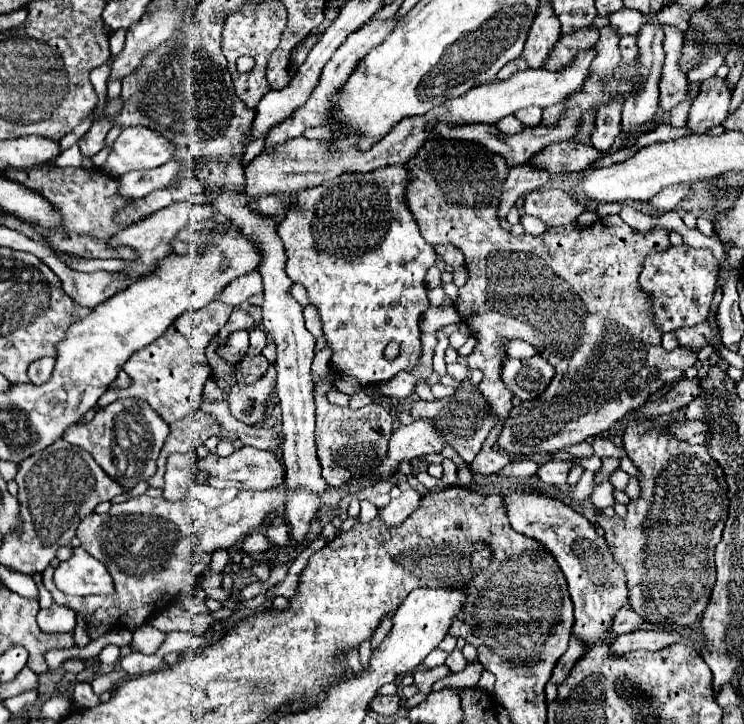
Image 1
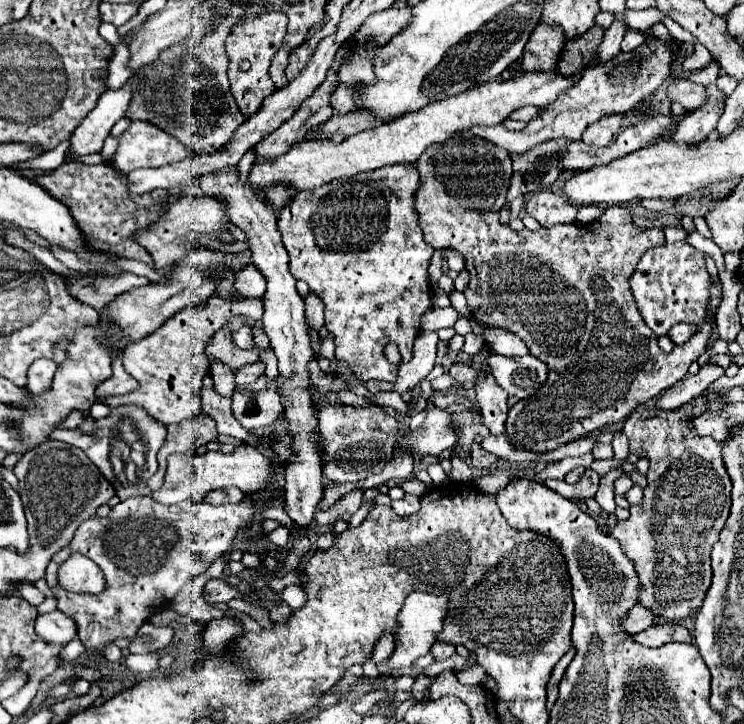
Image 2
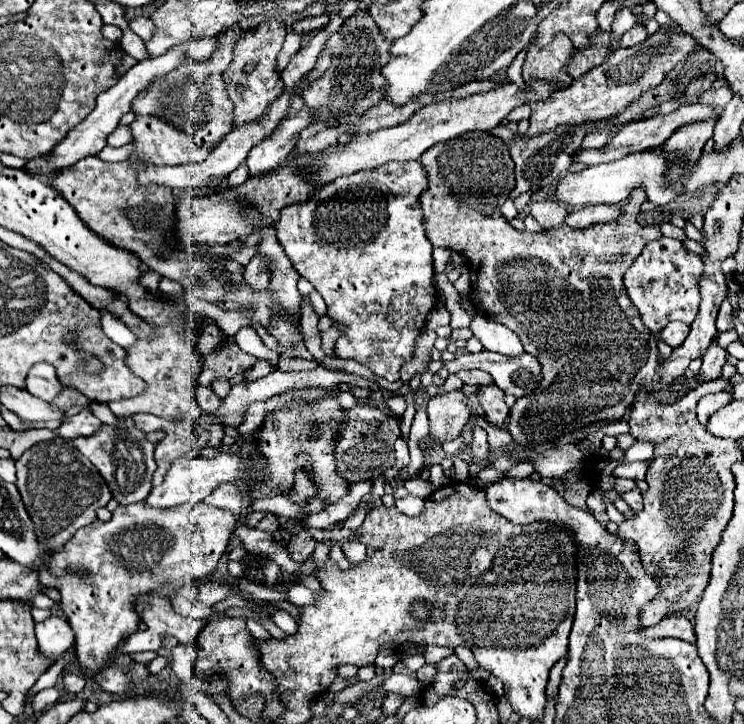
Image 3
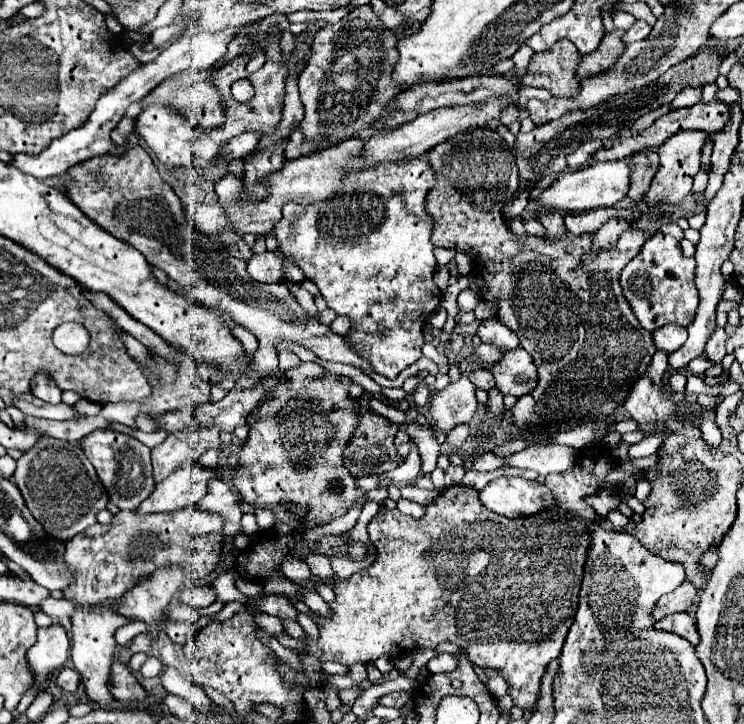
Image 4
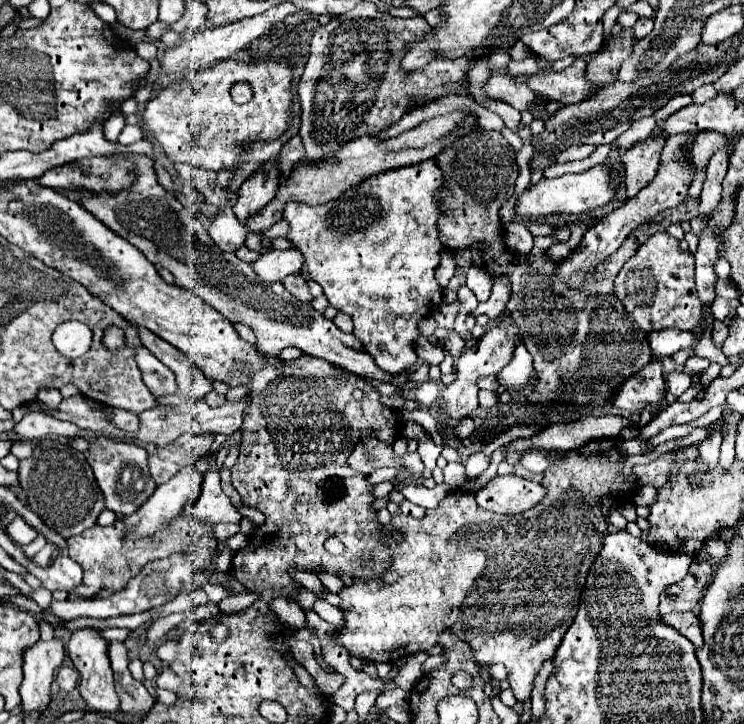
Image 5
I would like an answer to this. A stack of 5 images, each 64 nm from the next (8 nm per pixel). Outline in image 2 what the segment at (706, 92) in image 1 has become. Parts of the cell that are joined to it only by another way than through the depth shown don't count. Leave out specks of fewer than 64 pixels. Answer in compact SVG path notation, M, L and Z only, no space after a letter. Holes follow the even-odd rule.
M710 84L706 88L708 92L708 104L690 112L688 118L684 118L678 126L676 132L672 134L672 142L690 142L690 144L700 144L708 138L708 134L716 128L716 122L722 114L722 104L724 104L724 94L716 88L716 84Z

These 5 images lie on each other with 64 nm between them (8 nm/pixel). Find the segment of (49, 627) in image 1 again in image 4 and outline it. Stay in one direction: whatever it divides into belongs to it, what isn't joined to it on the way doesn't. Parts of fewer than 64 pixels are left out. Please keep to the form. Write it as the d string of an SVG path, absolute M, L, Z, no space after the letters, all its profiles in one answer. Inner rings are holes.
M62 626L38 630L38 642L26 652L28 668L34 674L34 686L44 682L56 668L68 660L68 636Z

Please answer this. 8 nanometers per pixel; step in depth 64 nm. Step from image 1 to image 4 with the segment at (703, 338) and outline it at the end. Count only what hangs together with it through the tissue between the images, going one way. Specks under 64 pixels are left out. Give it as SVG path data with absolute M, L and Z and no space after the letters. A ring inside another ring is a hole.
M662 326L660 330L652 332L652 338L654 338L654 344L658 350L672 354L674 350L684 346L688 332L686 332L686 328L680 328L680 326Z

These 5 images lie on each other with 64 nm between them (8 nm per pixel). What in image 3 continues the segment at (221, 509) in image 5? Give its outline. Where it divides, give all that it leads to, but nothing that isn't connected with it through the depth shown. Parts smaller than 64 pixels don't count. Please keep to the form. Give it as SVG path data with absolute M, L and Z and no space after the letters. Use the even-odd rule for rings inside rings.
M236 484L218 486L210 496L204 498L204 504L232 512L236 522L242 518L242 494L240 494L240 486Z

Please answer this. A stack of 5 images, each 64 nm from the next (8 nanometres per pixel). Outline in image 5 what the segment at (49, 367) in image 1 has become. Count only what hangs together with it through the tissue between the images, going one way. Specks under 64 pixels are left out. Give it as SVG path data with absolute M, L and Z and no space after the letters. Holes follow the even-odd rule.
M42 390L38 394L38 400L44 402L48 408L58 408L60 402L62 402L62 396L60 396L58 390Z

